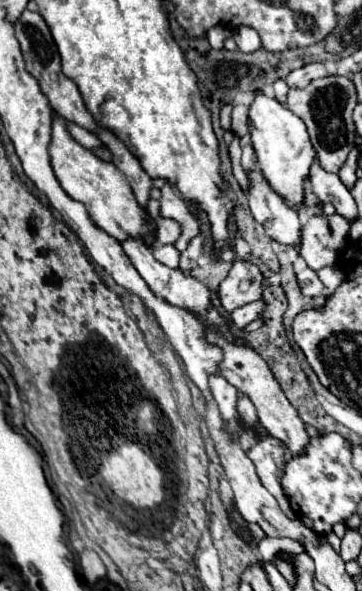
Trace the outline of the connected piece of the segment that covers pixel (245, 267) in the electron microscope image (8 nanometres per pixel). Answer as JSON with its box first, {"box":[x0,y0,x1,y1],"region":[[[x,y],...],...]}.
{"box":[218,261,264,313],"region":[[[236,261],[228,277],[220,283],[218,297],[222,301],[222,307],[228,313],[232,313],[242,305],[260,299],[262,283],[264,283],[264,273],[258,265],[250,261]]]}

